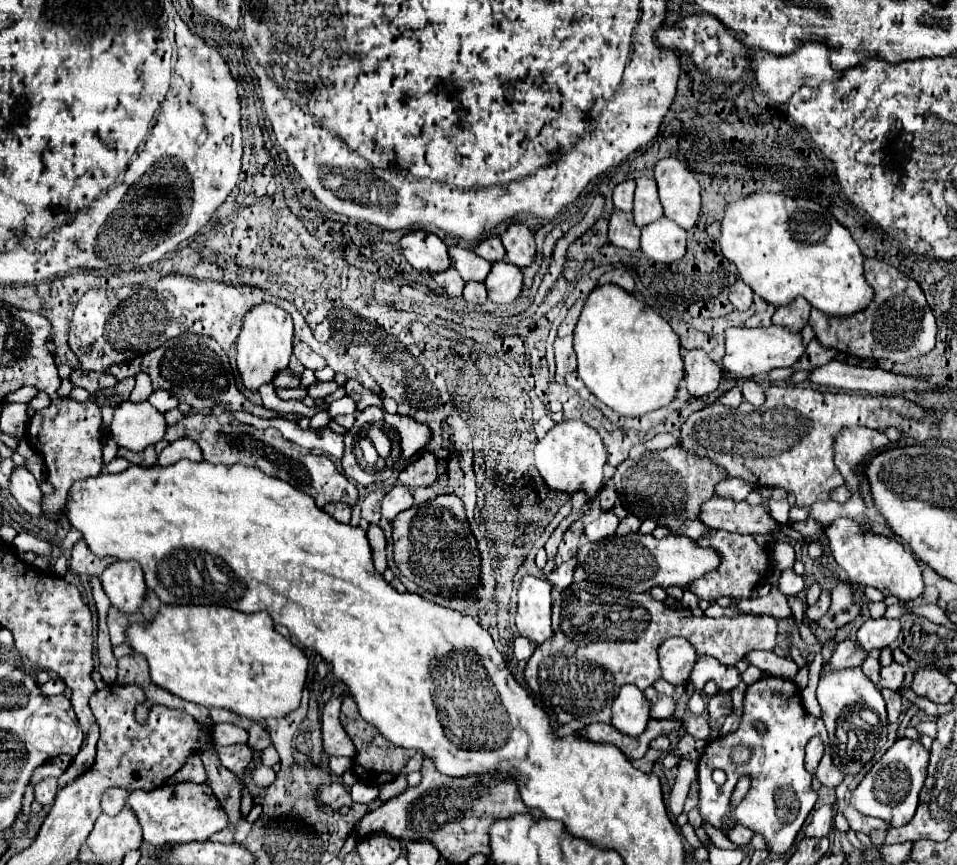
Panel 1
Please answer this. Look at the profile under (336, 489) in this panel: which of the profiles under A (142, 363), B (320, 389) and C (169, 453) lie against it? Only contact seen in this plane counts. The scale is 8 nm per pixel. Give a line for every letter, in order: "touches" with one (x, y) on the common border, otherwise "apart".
A: touches (211, 410)
B: apart
C: touches (191, 440)

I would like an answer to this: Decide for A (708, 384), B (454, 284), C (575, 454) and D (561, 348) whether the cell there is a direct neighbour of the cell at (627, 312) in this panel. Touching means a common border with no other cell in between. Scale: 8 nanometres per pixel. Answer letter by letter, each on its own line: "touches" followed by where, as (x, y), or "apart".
A: touches (683, 365)
B: apart
C: apart
D: touches (575, 353)

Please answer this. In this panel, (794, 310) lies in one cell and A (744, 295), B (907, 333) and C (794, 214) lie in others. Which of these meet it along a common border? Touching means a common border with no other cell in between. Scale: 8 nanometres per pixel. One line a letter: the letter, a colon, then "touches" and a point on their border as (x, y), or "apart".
A: apart
B: touches (809, 315)
C: touches (795, 298)

